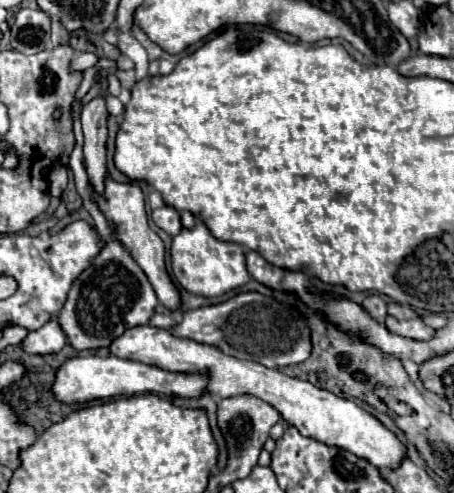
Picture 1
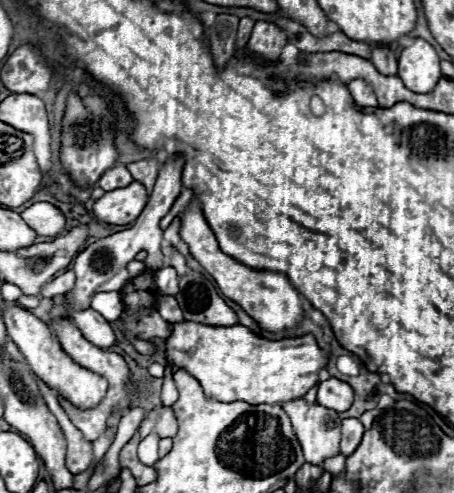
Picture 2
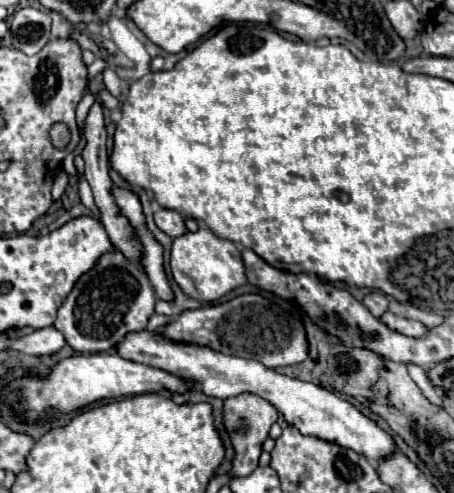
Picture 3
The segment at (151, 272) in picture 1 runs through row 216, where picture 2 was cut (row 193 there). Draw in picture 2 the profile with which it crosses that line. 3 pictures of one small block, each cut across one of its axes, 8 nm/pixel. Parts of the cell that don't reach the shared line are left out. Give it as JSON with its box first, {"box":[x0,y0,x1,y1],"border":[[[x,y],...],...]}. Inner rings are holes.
{"box":[94,182,146,224],"border":[[[132,182],[130,186],[106,192],[96,200],[94,216],[108,224],[130,224],[140,216],[146,202],[146,188],[140,182]]]}

